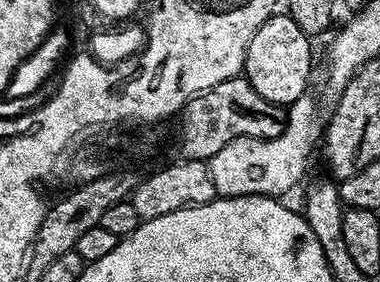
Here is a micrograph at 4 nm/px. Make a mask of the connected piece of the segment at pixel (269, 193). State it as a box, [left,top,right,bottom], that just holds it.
[206,103,322,198]

